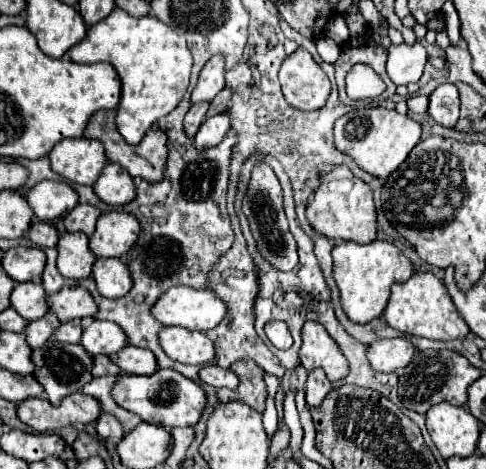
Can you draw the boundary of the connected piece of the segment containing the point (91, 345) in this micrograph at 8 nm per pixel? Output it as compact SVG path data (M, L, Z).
M94 321L84 329L80 345L94 357L100 353L112 355L128 345L128 337L124 337L124 331L112 321Z

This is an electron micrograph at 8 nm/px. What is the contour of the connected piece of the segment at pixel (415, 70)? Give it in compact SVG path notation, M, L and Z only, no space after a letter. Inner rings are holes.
M420 44L391 45L388 49L386 73L394 85L408 85L418 83L426 65L428 55L426 49Z

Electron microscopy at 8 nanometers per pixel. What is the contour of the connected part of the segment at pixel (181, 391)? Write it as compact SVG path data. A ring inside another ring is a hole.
M158 369L152 375L122 375L112 389L116 403L136 415L146 423L156 423L158 427L194 427L206 409L206 391L202 385L184 377L176 369Z

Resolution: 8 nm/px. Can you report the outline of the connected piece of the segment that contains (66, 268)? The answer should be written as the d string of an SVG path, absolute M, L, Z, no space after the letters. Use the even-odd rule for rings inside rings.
M64 233L58 241L58 271L68 279L84 279L92 275L92 265L96 257L92 257L92 249L88 249L88 237L84 233Z

